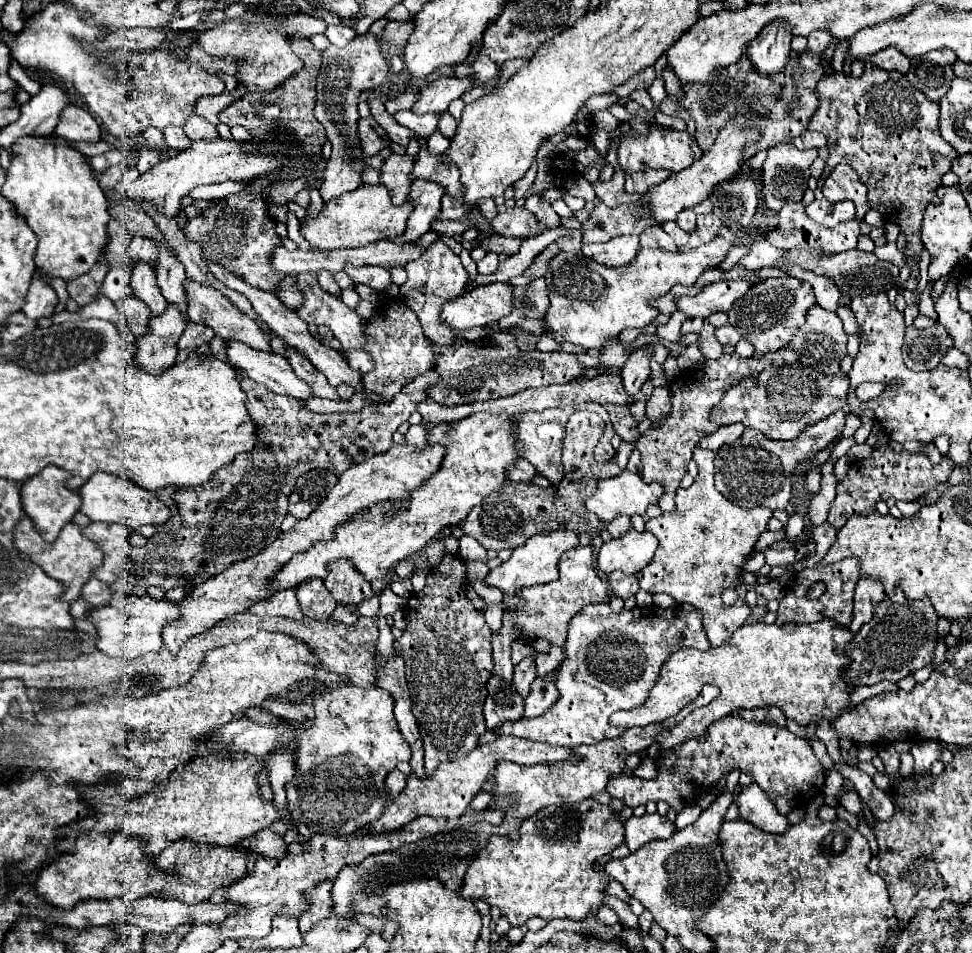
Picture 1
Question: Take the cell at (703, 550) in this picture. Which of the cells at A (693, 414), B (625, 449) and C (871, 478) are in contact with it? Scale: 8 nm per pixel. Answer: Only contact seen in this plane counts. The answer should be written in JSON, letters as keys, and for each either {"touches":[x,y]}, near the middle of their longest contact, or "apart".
{"A":{"touches":[675,503]},"B":"apart","C":"apart"}

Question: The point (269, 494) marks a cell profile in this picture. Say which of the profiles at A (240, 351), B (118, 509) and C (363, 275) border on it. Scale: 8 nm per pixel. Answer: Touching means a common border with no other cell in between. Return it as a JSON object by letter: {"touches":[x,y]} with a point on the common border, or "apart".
{"A":{"touches":[266,385]},"B":{"touches":[125,526]},"C":"apart"}

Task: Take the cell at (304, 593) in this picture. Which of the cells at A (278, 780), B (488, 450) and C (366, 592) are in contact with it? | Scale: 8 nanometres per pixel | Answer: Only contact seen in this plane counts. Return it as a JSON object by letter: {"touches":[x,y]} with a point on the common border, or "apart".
{"A":"apart","B":{"touches":[311,579]},"C":{"touches":[329,592]}}

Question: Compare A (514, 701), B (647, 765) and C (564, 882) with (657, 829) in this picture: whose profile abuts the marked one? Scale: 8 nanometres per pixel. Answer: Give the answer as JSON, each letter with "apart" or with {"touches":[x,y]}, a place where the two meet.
{"A":"apart","B":"apart","C":{"touches":[622,832]}}

